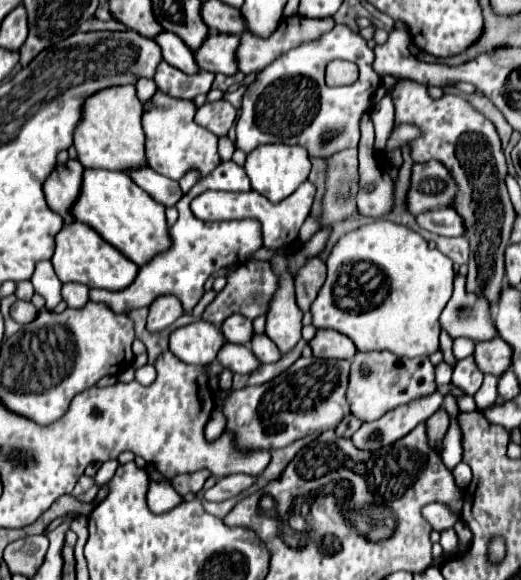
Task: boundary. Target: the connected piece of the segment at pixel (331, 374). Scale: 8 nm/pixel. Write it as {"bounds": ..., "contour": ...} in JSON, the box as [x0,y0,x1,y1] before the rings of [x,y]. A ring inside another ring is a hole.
{"bounds":[216,356,350,450],"contour":[[[300,356],[292,368],[284,370],[274,380],[248,386],[242,390],[232,392],[226,400],[216,400],[216,404],[224,410],[228,418],[228,430],[236,434],[236,442],[240,448],[246,450],[274,450],[284,448],[290,442],[304,438],[314,432],[324,432],[336,428],[340,420],[350,414],[346,390],[348,390],[348,372],[350,360],[324,360],[324,358],[304,358]],[[242,404],[248,404],[254,418],[248,424],[238,424],[236,414]]]}

